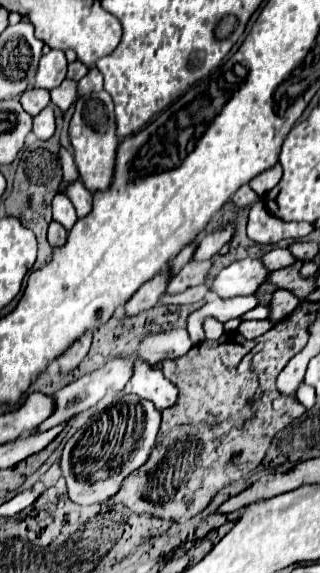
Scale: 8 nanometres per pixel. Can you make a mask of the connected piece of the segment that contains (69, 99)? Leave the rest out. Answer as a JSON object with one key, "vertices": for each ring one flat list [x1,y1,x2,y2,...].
{"vertices":[[64,80,50,94,52,94,52,104,56,104,62,112,66,112,78,100,78,82,76,80]]}

